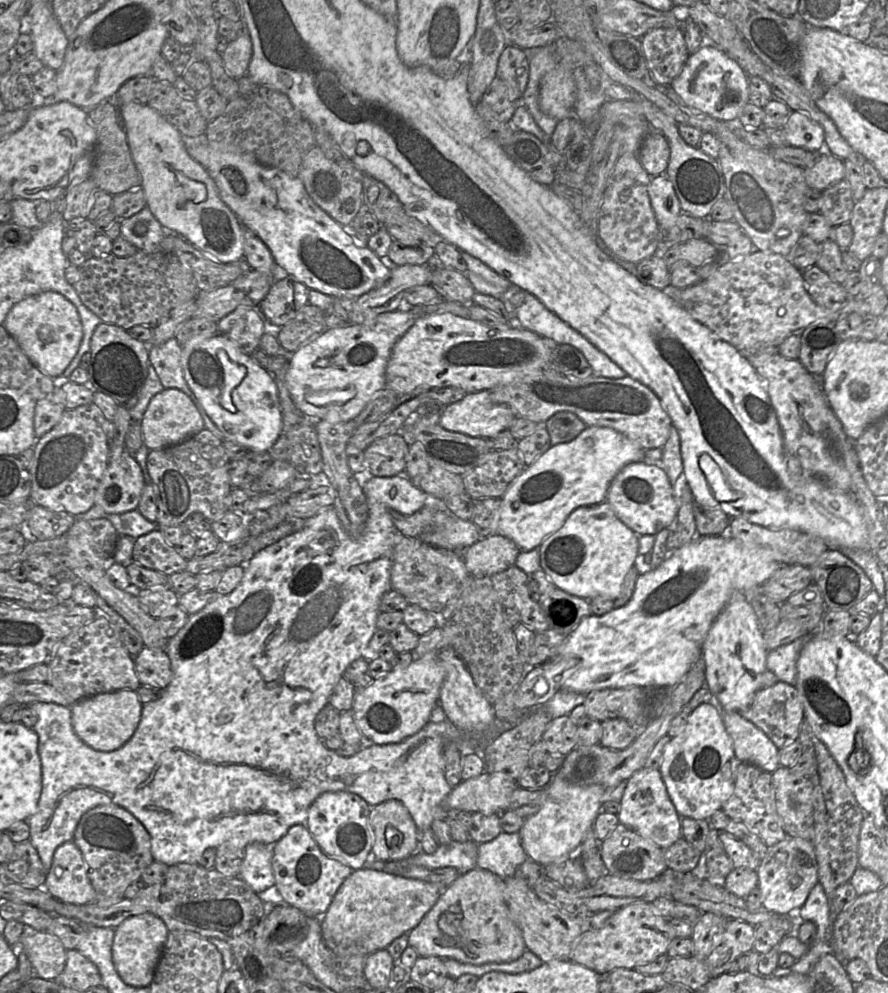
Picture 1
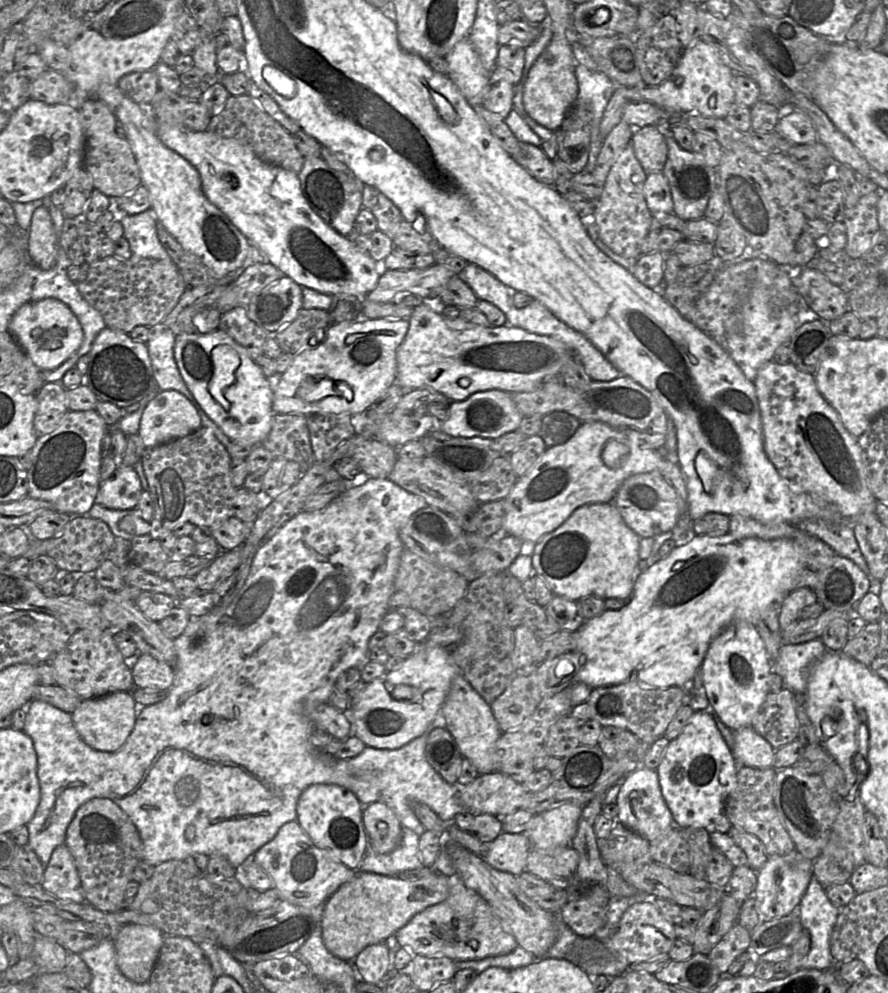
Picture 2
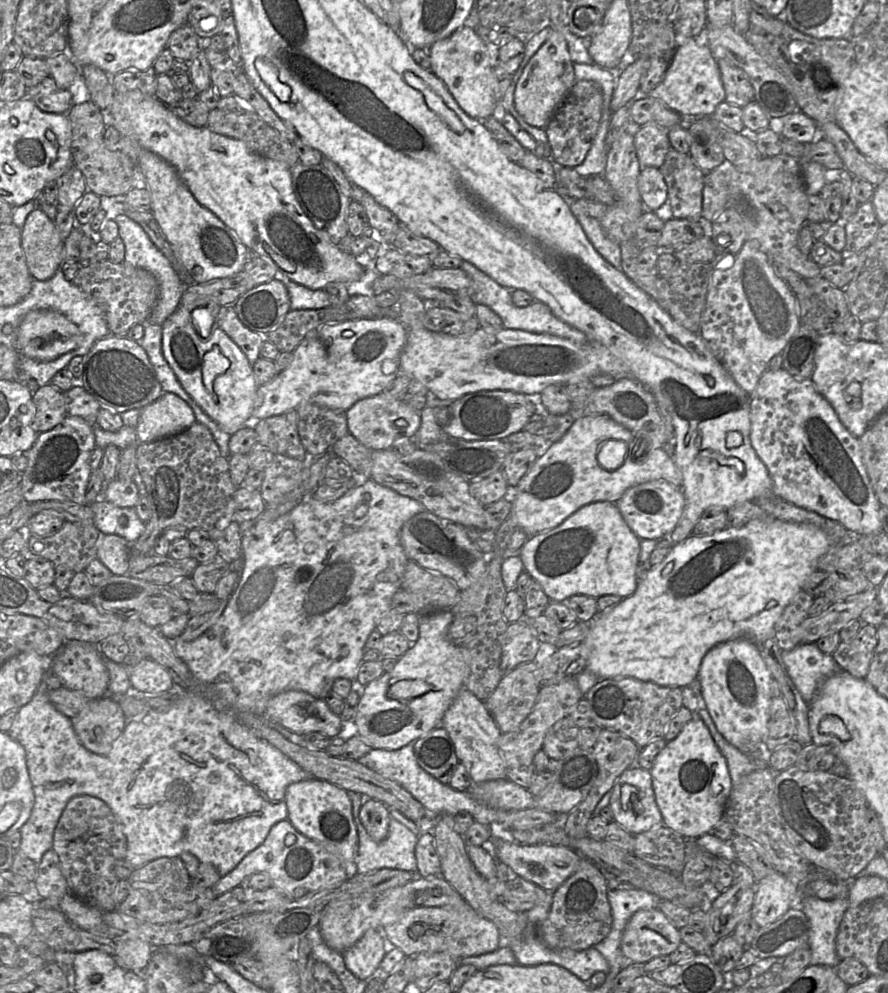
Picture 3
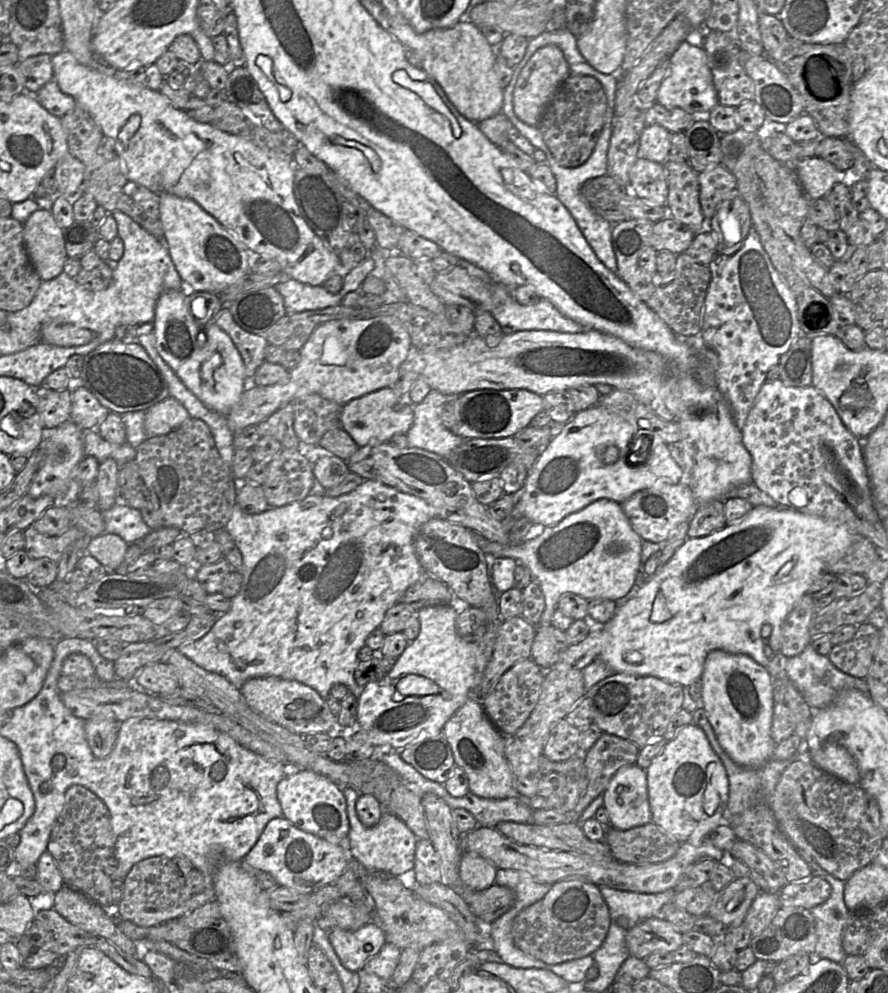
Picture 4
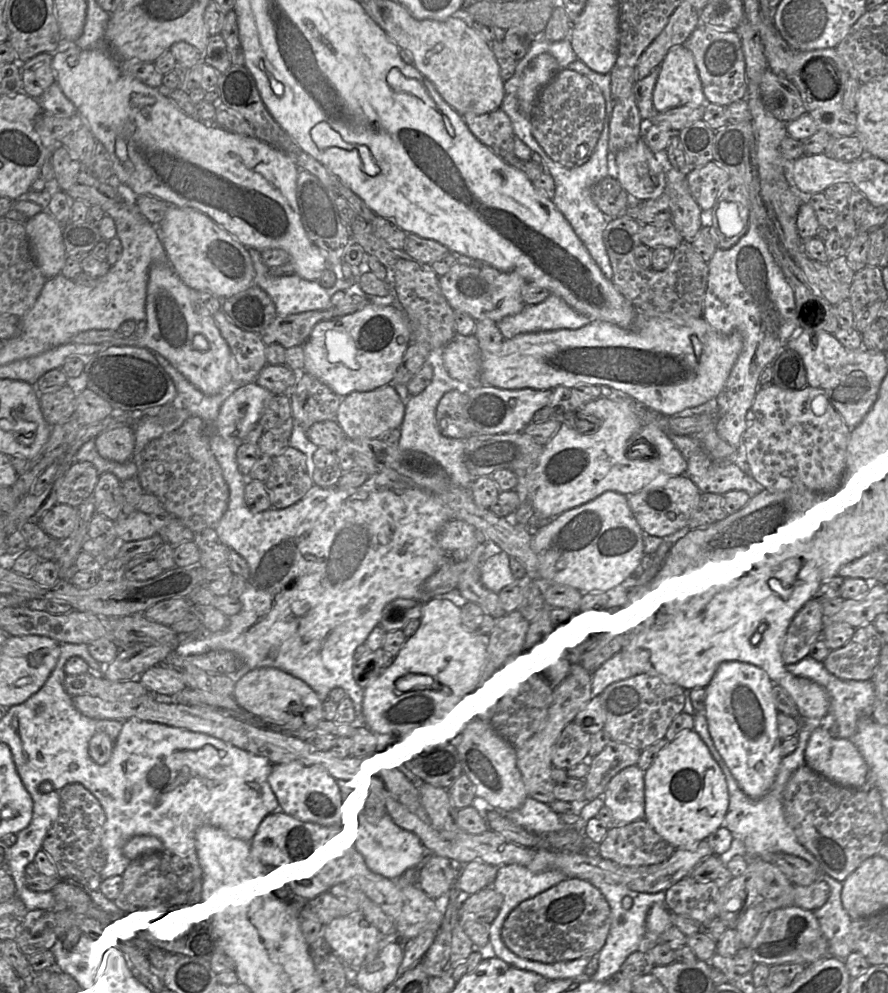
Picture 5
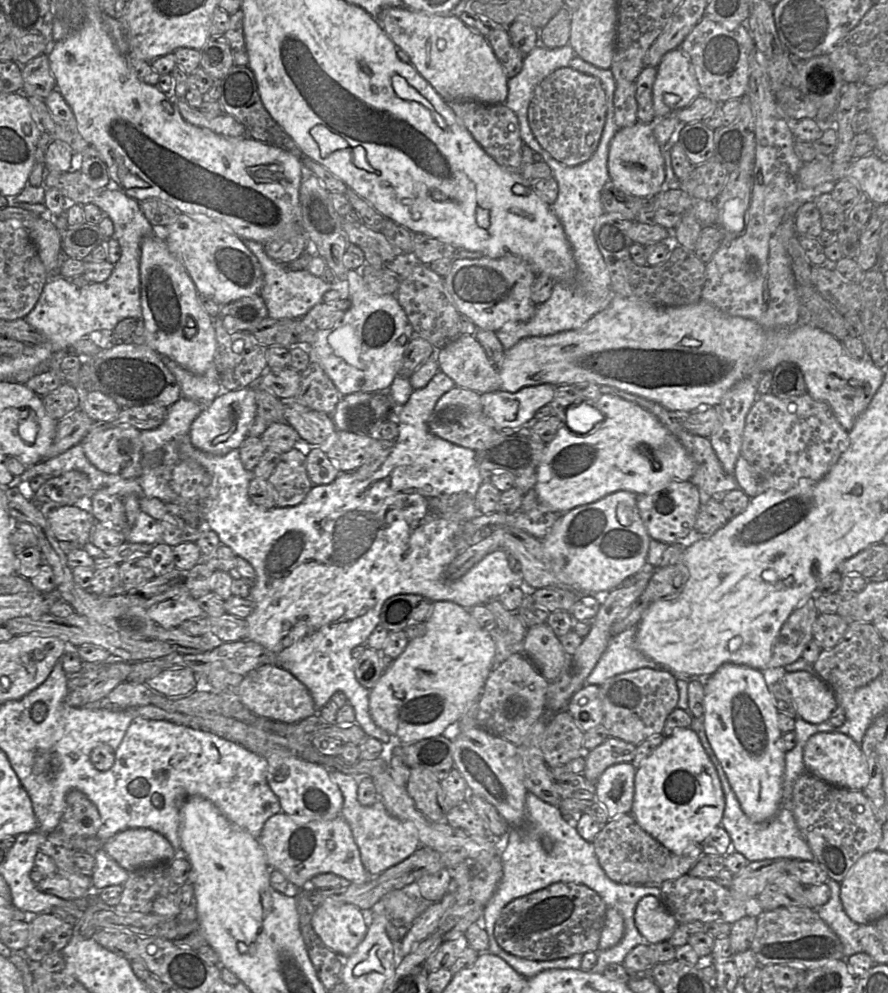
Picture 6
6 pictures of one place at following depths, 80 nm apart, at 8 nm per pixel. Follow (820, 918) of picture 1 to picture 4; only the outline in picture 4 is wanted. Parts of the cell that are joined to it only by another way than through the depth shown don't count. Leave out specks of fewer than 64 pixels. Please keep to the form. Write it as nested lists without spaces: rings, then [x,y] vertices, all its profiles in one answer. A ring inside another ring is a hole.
[[[801,850],[797,851],[810,866],[812,875],[823,878],[831,886],[829,898],[810,910],[815,921],[817,934],[813,957],[814,959],[826,958],[842,964],[847,956],[842,947],[842,936],[851,917],[851,912],[844,900],[845,882],[828,874],[808,854]]]

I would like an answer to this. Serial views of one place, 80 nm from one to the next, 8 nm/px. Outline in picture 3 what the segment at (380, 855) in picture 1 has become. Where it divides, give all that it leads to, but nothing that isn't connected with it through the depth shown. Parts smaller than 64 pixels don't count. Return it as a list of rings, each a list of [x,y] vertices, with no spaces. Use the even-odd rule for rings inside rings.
[[[364,798],[359,810],[359,818],[375,842],[386,839],[389,832],[390,813],[385,804],[372,798]]]

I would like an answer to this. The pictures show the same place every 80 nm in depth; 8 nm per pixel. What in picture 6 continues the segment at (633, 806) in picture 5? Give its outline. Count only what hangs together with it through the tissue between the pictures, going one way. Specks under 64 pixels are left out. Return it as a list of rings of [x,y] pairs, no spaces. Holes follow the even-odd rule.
[[[631,762],[609,766],[596,781],[596,800],[607,809],[609,820],[630,814],[636,768]]]

